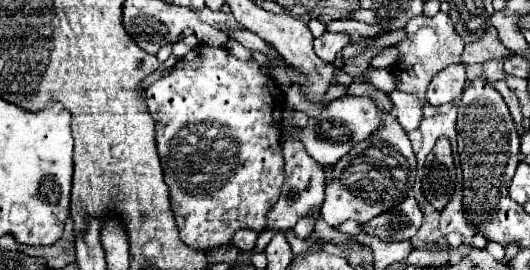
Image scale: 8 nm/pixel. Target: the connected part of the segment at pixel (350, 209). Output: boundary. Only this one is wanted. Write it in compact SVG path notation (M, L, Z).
M387 114L387 122L375 134L371 134L367 142L359 142L359 146L355 146L333 166L333 180L325 190L321 218L329 226L337 228L345 220L365 224L371 218L395 208L401 202L401 196L405 200L413 190L415 166L417 160L403 126L395 116Z

